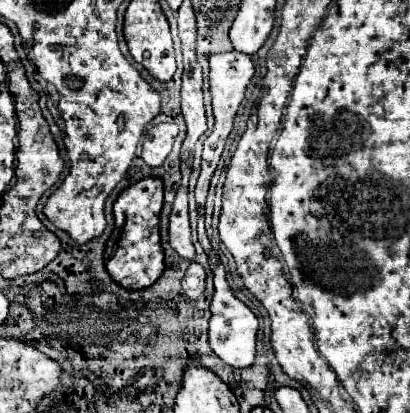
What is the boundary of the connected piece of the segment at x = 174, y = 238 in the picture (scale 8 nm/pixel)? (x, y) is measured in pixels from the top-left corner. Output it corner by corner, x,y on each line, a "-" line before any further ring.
174,205
170,213
170,229
168,229
168,241
172,249
184,257
194,259
196,251
190,237
190,221
188,221
188,205

